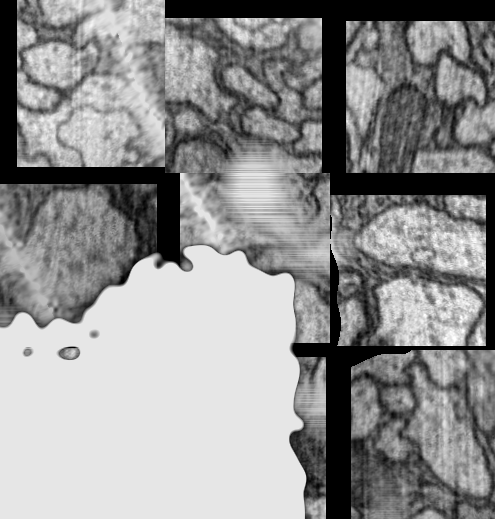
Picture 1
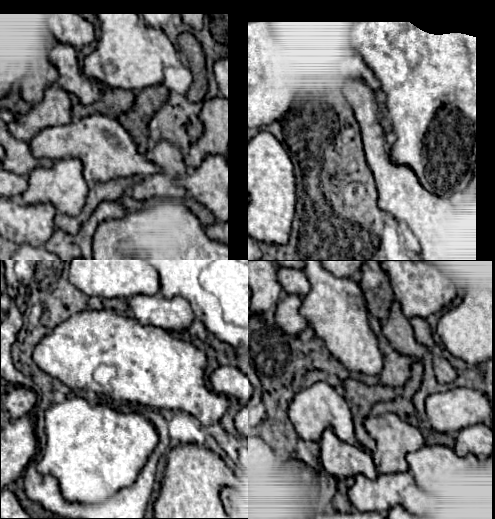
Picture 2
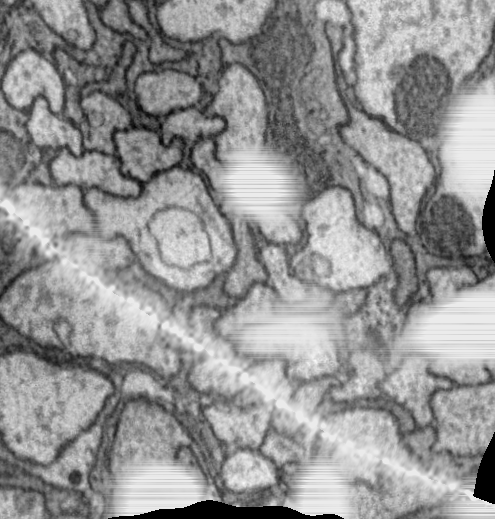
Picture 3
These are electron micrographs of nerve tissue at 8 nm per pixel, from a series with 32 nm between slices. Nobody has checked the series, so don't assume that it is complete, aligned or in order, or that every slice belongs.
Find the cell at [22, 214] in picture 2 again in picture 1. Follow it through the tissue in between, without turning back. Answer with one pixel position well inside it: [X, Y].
[291, 172]

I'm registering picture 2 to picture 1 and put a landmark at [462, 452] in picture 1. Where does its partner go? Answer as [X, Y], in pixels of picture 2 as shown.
[354, 331]

